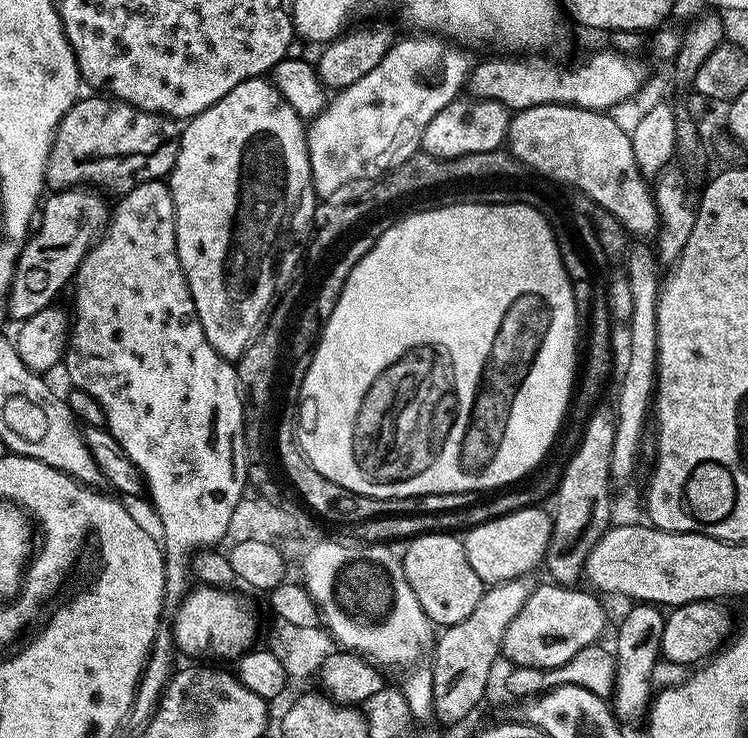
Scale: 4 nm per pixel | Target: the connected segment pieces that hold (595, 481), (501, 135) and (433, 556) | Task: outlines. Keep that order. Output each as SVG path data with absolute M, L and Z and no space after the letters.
M597 407L587 417L588 425L580 436L576 453L564 468L564 477L556 488L556 512L552 516L552 537L548 543L546 565L553 581L572 586L584 576L584 563L594 546L611 525L614 487L611 482L610 458L614 447L616 413L610 407Z
M464 99L451 100L445 108L438 110L438 114L434 114L434 118L430 118L430 126L426 126L420 139L423 152L439 160L456 160L459 156L483 157L484 152L495 153L505 147L510 109L493 100Z
M429 532L422 536L413 536L407 541L408 549L402 552L406 582L410 582L410 590L414 590L414 598L418 598L418 606L428 619L436 626L447 626L462 622L462 618L470 618L474 606L478 606L478 598L482 598L486 587L484 581L474 574L474 566L470 566L470 558L466 558L464 541L459 535L447 532Z

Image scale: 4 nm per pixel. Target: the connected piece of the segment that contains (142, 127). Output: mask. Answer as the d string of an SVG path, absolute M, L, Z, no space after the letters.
M104 94L92 95L96 96L77 99L56 128L44 171L47 187L91 186L105 193L123 194L142 182L171 177L180 149L181 125L161 112L147 112Z

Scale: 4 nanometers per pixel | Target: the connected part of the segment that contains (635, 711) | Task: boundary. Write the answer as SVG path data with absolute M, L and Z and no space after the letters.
M636 602L624 616L620 629L616 632L616 702L614 711L617 720L636 720L645 715L654 696L652 671L656 660L661 659L662 630L665 613L657 605Z

